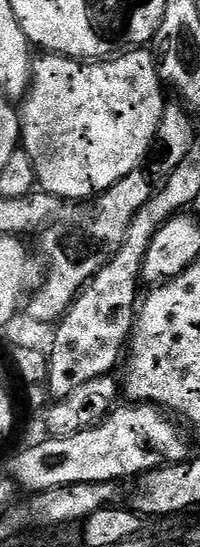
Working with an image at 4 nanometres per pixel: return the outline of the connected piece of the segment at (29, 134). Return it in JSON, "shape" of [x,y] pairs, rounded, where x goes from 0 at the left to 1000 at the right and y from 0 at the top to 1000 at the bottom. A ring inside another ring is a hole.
{"shape":[[[640,91],[530,110],[420,115],[345,102],[185,101],[160,112],[160,150],[90,197],[110,274],[170,296],[185,338],[345,369],[440,369],[540,351],[630,318],[705,305],[765,276],[830,188],[815,166],[780,104],[740,91]]]}

